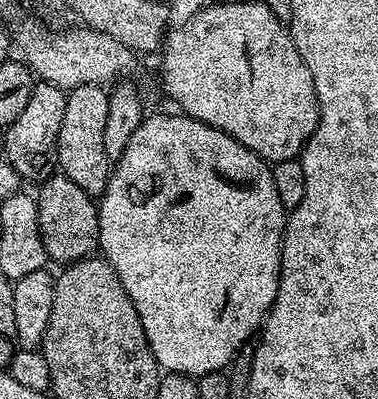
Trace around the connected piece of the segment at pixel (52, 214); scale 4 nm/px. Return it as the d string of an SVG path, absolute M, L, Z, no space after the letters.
M55 173L43 179L36 191L40 237L51 260L58 265L69 265L77 259L93 256L98 245L98 208L95 196L84 193L76 181Z

